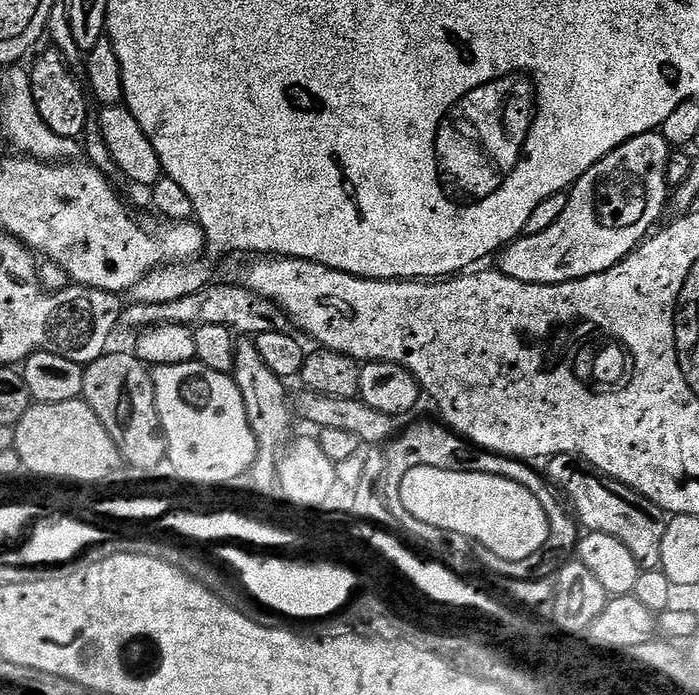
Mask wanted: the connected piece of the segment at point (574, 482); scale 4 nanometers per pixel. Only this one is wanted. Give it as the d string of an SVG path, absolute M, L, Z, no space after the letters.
M558 454L551 457L547 464L547 479L565 497L568 495L572 499L571 507L574 509L575 519L587 531L610 534L610 538L618 538L618 542L622 542L622 546L626 546L626 550L634 554L641 572L659 569L662 562L662 538L666 534L669 521L663 508L659 508L630 486L602 474L580 456Z

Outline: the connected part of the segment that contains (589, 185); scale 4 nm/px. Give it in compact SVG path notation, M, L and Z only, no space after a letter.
M659 131L647 132L618 146L577 178L567 193L566 210L562 210L554 226L546 226L542 234L521 234L511 244L504 245L495 257L495 267L502 274L527 284L561 284L610 270L610 266L644 243L649 233L657 227L656 219L663 214L664 203L670 200L670 185L666 178L669 155L670 146Z

